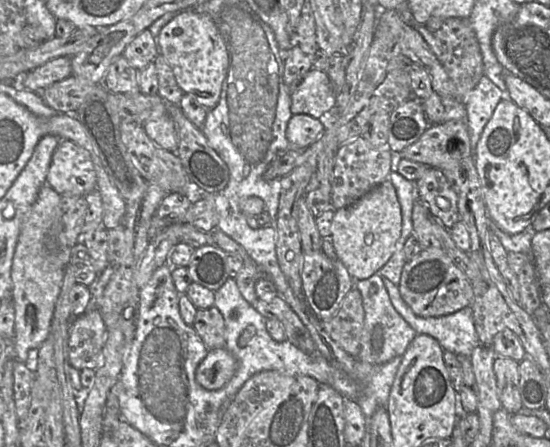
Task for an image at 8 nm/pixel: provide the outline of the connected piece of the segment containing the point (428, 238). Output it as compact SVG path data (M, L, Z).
M419 200L413 206L412 225L413 235L419 240L422 250L406 261L397 285L405 303L421 317L441 317L471 306L474 297L472 284L444 252L433 232L428 209Z

